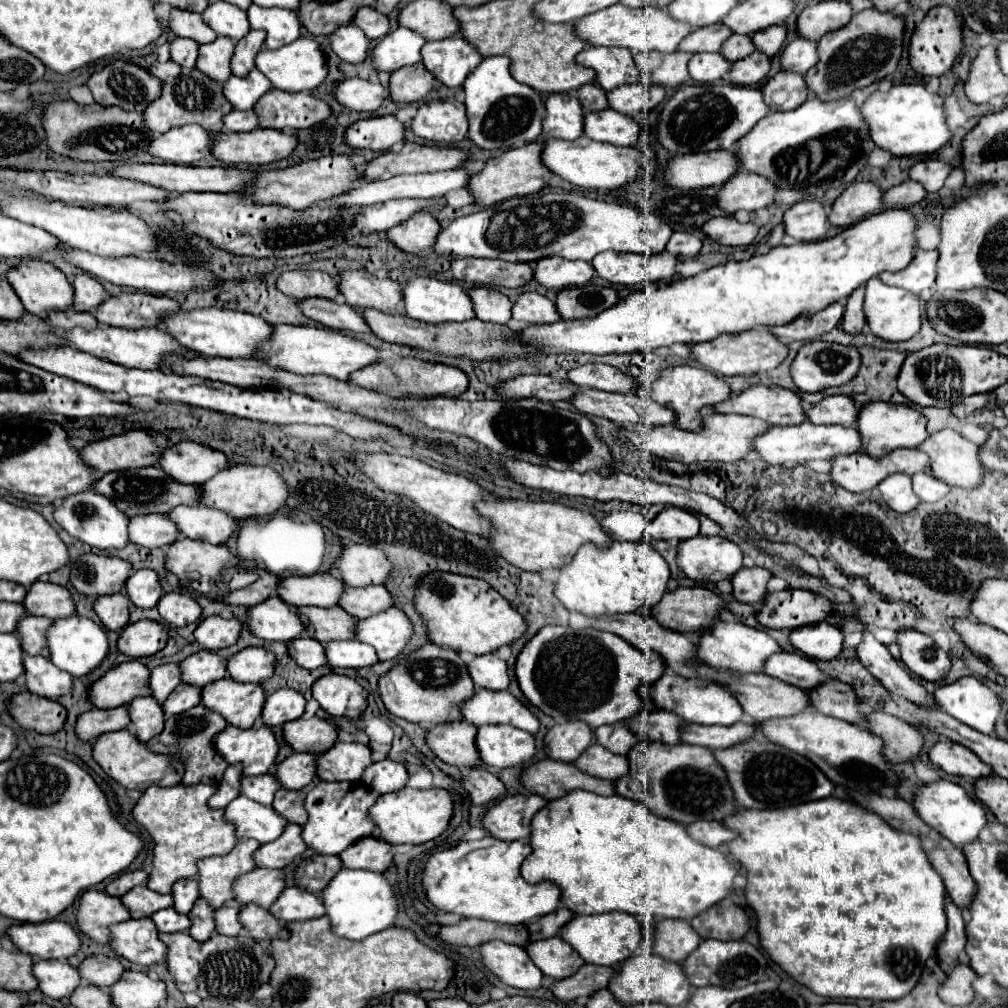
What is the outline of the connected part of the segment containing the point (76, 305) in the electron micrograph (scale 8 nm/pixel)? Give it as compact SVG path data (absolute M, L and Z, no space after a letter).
M77 274L73 280L73 310L77 312L93 312L93 308L97 308L97 304L101 304L107 296L107 292L103 290L103 286L87 276L87 274Z

